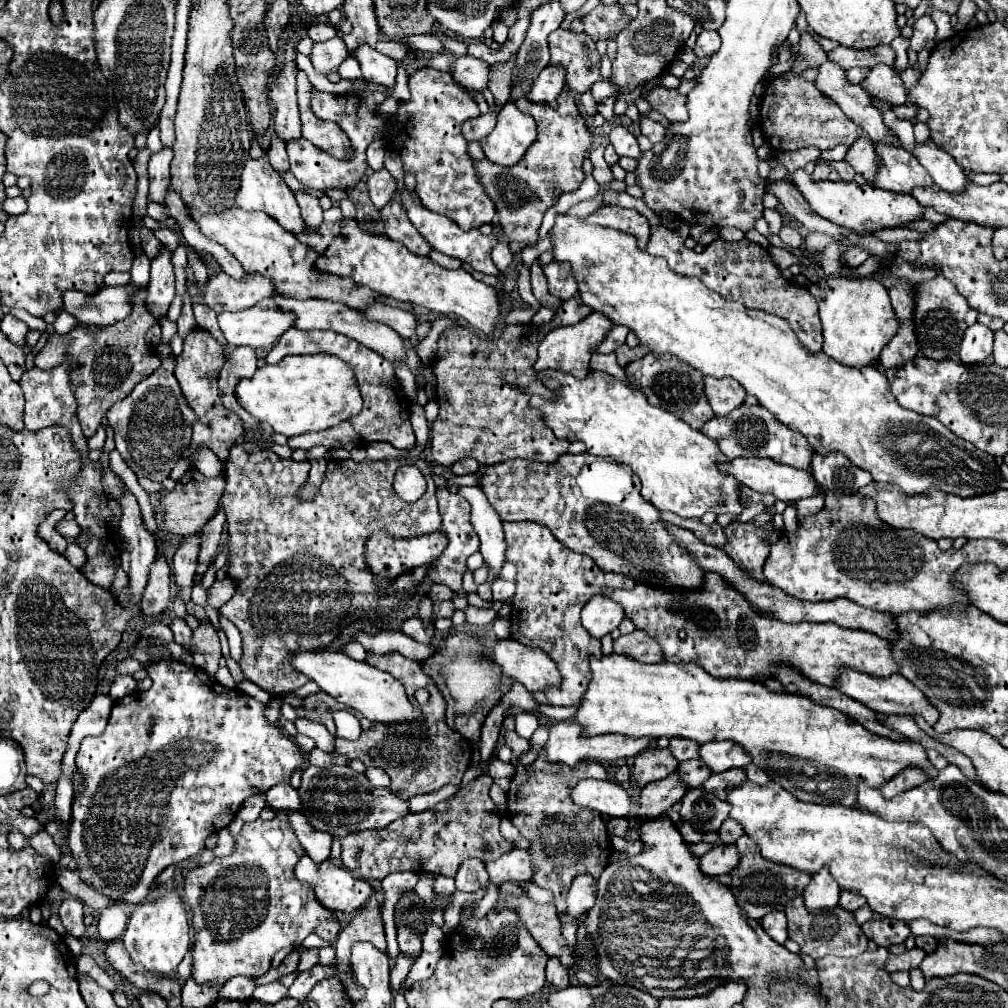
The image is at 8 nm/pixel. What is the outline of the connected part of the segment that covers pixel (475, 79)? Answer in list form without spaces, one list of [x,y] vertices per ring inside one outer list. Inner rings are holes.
[[[469,54],[459,56],[451,66],[451,76],[469,90],[485,90],[489,80],[487,74],[489,74],[489,64]]]

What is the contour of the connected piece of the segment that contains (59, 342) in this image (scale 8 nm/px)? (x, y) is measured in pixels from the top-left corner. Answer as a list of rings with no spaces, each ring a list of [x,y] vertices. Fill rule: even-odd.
[[[145,288],[137,292],[133,298],[131,314],[113,326],[99,326],[97,330],[89,330],[89,326],[77,324],[69,334],[59,336],[57,332],[53,332],[47,344],[43,346],[43,350],[35,356],[35,366],[43,370],[49,370],[61,364],[65,352],[69,352],[73,360],[77,362],[77,366],[73,368],[73,376],[71,376],[71,388],[79,404],[77,416],[81,420],[83,434],[87,438],[95,434],[95,430],[101,426],[105,412],[117,400],[125,398],[143,378],[147,378],[161,366],[161,358],[145,342],[145,334],[149,332],[151,326],[157,324],[155,316],[149,312],[145,304],[145,296],[147,296]]]

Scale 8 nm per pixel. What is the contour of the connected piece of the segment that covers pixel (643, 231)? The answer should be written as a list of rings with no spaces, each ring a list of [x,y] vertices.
[[[601,206],[591,216],[587,216],[585,222],[599,224],[605,228],[617,228],[617,230],[633,234],[633,236],[637,236],[637,244],[641,250],[645,250],[645,244],[649,240],[651,226],[649,226],[647,218],[643,214],[639,214],[637,210],[627,210],[627,208],[619,208],[619,206]]]

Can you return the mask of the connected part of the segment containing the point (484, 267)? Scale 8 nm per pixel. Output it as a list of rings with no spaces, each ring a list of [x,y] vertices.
[[[403,190],[401,196],[405,196],[405,208],[407,208],[407,216],[409,216],[411,224],[419,230],[419,234],[421,234],[437,252],[443,252],[443,254],[447,254],[447,256],[451,256],[451,258],[459,258],[459,260],[471,264],[473,270],[477,270],[477,272],[493,274],[493,276],[499,274],[499,270],[495,268],[495,264],[493,264],[493,260],[491,260],[491,256],[489,256],[489,254],[491,254],[491,248],[497,244],[497,238],[495,238],[493,234],[485,236],[485,234],[481,234],[479,230],[467,230],[467,232],[465,232],[465,230],[461,230],[453,220],[449,220],[447,216],[437,214],[437,212],[431,212],[431,210],[425,210],[423,204],[419,202],[419,198],[417,198],[417,196],[409,196],[407,190]]]

